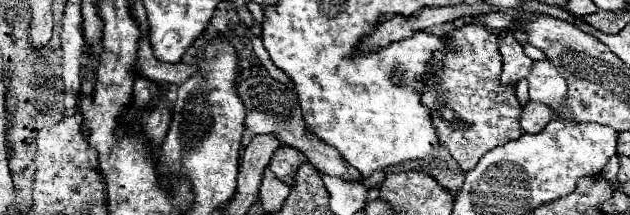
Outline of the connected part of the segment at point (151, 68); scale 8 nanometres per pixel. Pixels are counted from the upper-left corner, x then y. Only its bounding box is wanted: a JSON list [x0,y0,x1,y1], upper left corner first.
[139,37,197,85]

